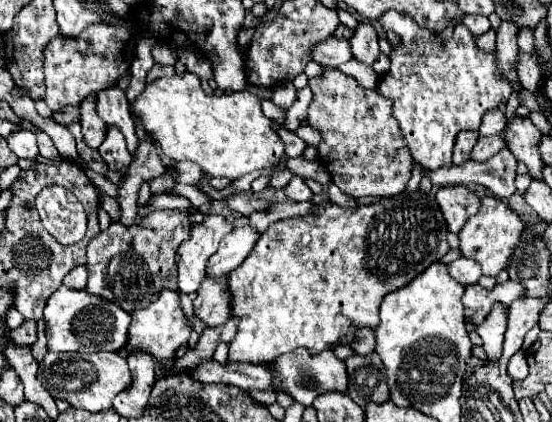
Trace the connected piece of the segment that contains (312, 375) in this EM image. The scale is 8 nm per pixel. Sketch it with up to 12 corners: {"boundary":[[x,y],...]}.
{"boundary":[[298,349],[270,365],[276,385],[302,405],[346,393],[344,361]]}

